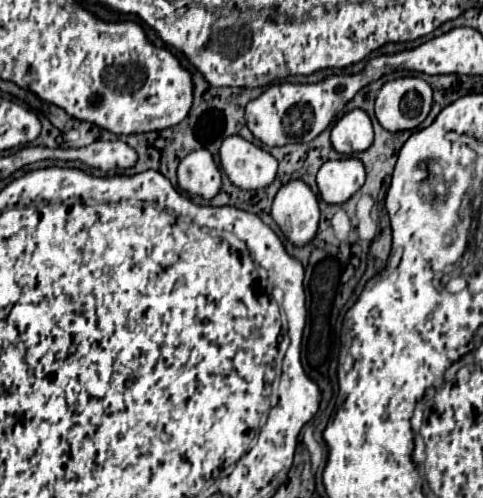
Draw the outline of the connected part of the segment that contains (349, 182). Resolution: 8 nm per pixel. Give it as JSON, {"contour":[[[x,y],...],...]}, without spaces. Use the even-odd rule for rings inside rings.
{"contour":[[[342,158],[324,162],[316,182],[324,202],[344,204],[362,188],[364,176],[364,166],[358,158]]]}

